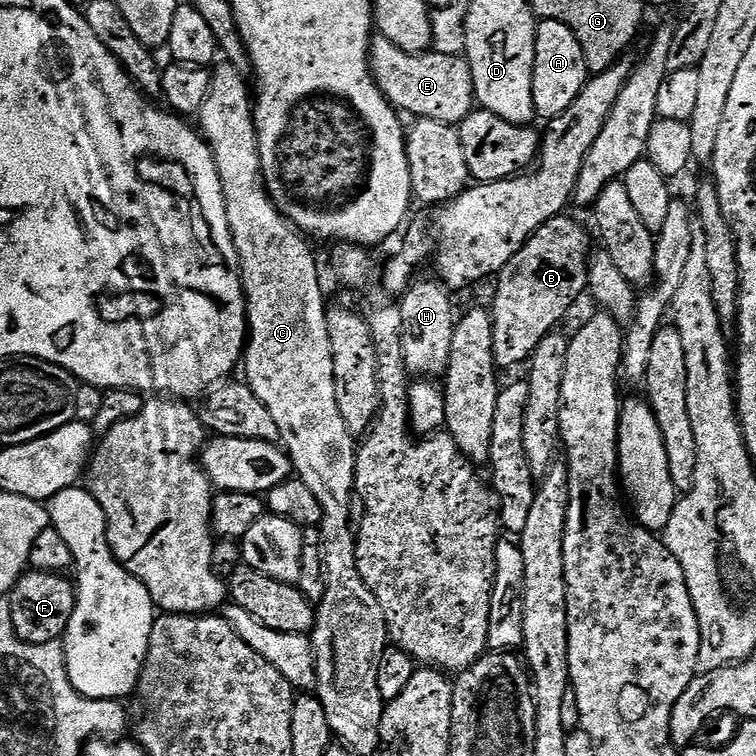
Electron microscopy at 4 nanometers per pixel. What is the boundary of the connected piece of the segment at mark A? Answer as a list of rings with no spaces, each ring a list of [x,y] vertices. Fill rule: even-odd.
[[[540,20],[536,25],[536,49],[532,75],[535,115],[551,118],[562,114],[572,105],[574,98],[578,98],[578,94],[589,79],[588,63],[582,54],[582,46],[578,38],[574,38],[570,26],[557,20]]]

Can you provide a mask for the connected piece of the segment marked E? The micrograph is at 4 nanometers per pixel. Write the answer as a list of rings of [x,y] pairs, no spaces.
[[[376,34],[368,45],[368,66],[388,103],[401,113],[409,112],[412,118],[459,126],[474,110],[474,78],[463,55],[447,56],[435,50],[407,52],[394,46],[390,38]]]

